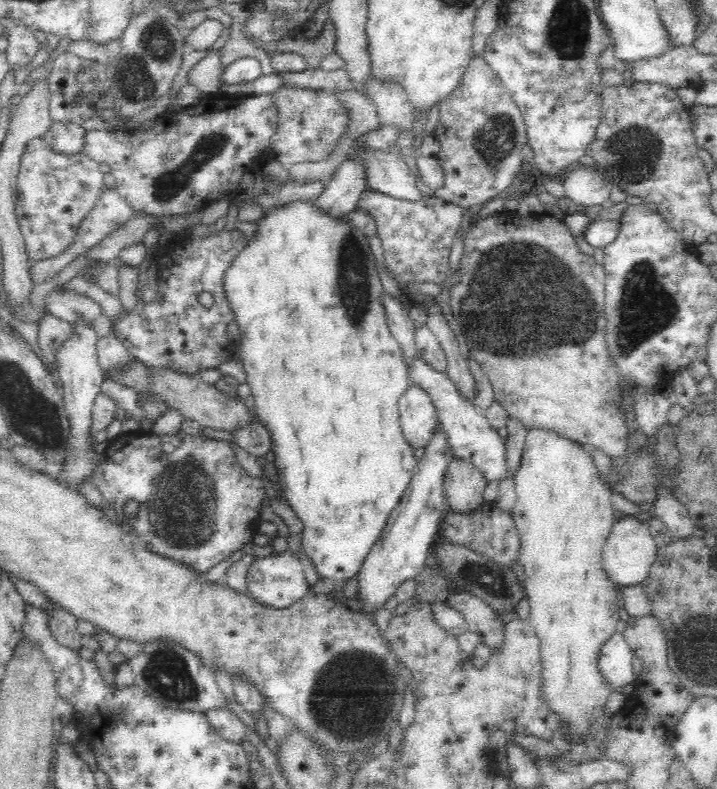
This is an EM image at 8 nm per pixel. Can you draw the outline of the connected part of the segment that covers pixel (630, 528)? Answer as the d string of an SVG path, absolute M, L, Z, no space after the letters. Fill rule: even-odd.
M637 516L618 518L610 530L607 542L601 555L603 569L609 580L618 588L632 587L641 584L648 576L658 554L648 526Z

